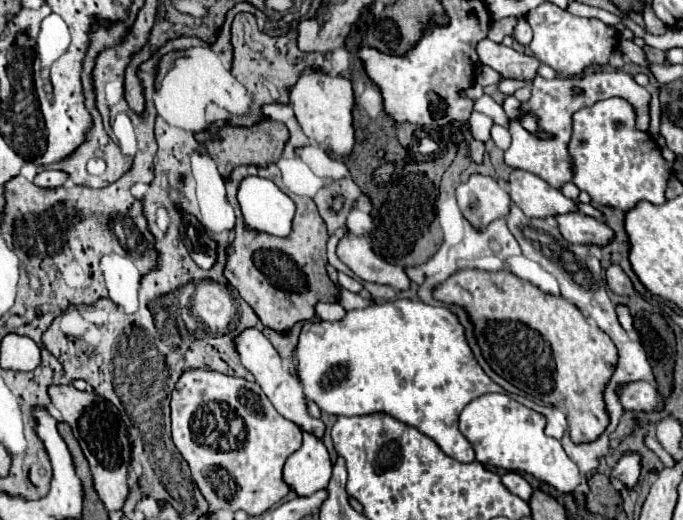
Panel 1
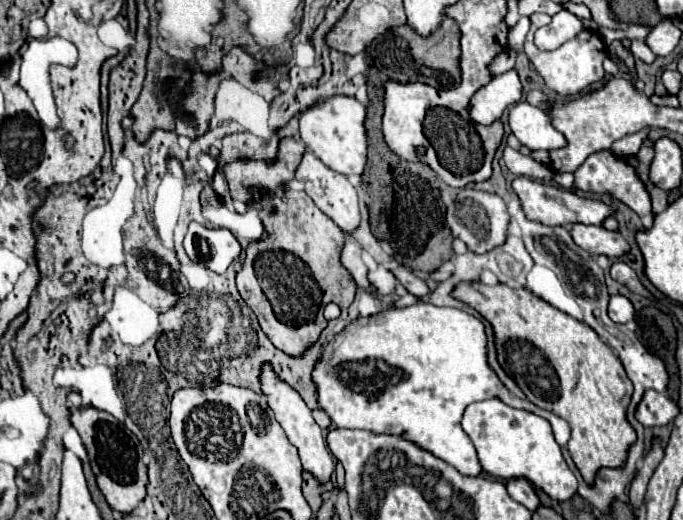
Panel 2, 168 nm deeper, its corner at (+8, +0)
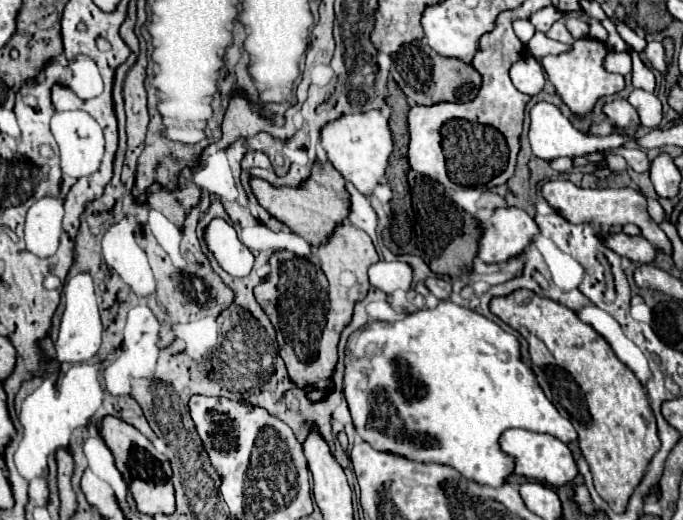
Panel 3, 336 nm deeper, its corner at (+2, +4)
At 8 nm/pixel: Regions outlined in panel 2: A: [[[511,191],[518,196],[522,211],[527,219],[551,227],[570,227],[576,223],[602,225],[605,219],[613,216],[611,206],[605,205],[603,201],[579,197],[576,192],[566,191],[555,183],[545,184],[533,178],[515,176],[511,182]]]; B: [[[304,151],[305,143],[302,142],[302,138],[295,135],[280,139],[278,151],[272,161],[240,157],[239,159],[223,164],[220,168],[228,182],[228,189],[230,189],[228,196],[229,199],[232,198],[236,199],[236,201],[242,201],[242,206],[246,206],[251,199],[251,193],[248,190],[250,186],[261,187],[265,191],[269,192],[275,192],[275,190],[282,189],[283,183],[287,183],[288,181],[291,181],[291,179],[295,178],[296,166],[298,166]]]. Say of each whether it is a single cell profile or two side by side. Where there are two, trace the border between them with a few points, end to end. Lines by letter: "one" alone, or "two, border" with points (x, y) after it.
A: one
B: one

